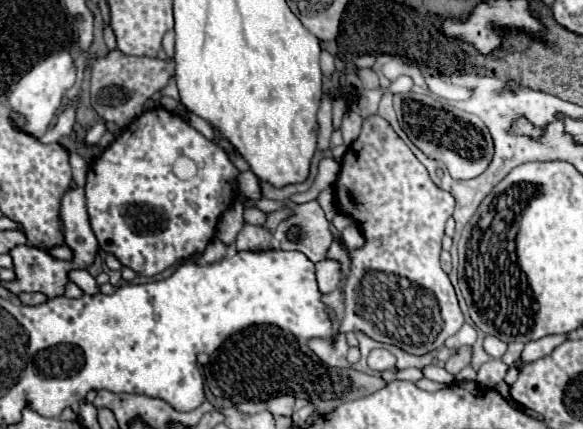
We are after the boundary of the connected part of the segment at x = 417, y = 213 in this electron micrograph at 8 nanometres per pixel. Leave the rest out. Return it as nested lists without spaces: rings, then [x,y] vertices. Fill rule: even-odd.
[[[369,116],[363,122],[361,136],[343,156],[335,194],[339,210],[351,214],[365,236],[365,246],[351,250],[353,268],[345,284],[347,308],[345,318],[339,322],[339,332],[347,334],[361,330],[373,340],[395,344],[409,354],[427,354],[443,346],[443,342],[463,326],[463,314],[455,290],[449,276],[439,266],[441,238],[445,234],[443,228],[455,208],[453,196],[431,182],[425,166],[381,116]]]

